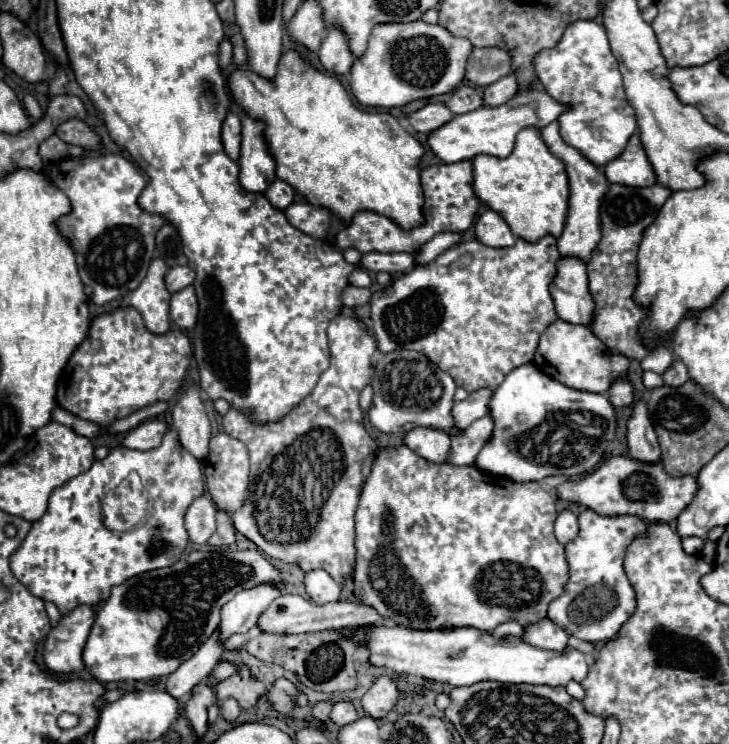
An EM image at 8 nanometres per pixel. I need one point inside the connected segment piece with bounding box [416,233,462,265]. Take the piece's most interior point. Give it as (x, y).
(437, 246)

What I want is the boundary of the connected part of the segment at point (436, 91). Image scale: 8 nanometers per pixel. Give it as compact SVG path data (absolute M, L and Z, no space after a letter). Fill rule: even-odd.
M380 23L372 29L368 49L356 57L350 69L350 89L360 105L400 107L414 99L450 93L464 79L466 59L472 51L468 39L450 35L440 25L424 23Z

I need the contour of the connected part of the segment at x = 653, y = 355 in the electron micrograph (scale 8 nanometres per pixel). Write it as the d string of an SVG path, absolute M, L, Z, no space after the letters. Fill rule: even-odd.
M660 345L656 351L650 351L644 359L642 359L642 369L650 369L650 371L656 371L656 373L664 373L668 367L670 367L670 363L672 363L672 353L670 353L670 349L668 347L664 347L664 345Z

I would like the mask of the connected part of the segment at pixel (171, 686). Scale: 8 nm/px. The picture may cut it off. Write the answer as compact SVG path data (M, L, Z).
M214 633L188 661L184 661L174 673L166 677L166 683L164 683L166 693L170 693L178 701L184 695L190 695L194 685L198 685L212 673L220 657L222 657L222 647Z

